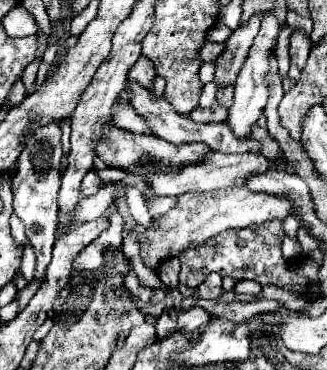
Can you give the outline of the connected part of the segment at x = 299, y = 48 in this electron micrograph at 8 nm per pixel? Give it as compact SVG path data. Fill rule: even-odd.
M294 30L292 36L290 36L290 58L292 58L292 64L302 70L306 66L306 60L308 60L308 54L310 54L310 40L304 36L302 30Z

